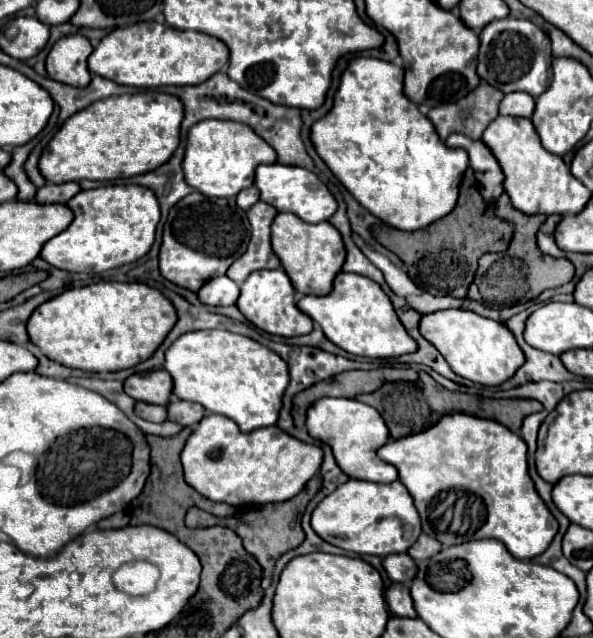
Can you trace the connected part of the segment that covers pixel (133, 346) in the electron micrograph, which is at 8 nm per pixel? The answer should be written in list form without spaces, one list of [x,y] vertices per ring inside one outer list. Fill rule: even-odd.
[[[104,281],[48,299],[28,319],[30,341],[52,361],[90,373],[118,371],[146,361],[176,323],[172,303],[144,283]]]

